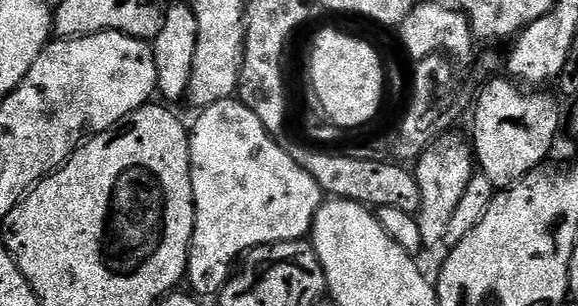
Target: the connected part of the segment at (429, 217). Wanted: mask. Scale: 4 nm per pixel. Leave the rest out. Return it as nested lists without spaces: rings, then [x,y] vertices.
[[[447,132],[418,157],[413,167],[416,176],[416,184],[420,186],[420,208],[416,215],[420,224],[420,240],[423,247],[441,247],[444,243],[444,235],[448,223],[456,212],[460,199],[464,197],[464,188],[468,188],[468,180],[476,172],[476,159],[473,145],[466,142],[455,132]]]

